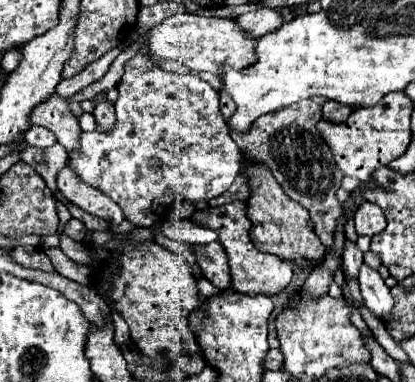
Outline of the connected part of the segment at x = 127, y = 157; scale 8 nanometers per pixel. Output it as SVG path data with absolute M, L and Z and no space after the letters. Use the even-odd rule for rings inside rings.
M136 54L124 68L118 84L114 126L106 132L80 132L78 142L78 150L68 152L68 166L84 184L110 196L122 208L124 216L144 216L146 228L160 222L170 204L182 200L212 200L224 194L242 170L244 160L222 118L220 92L196 74L164 72L148 54Z

